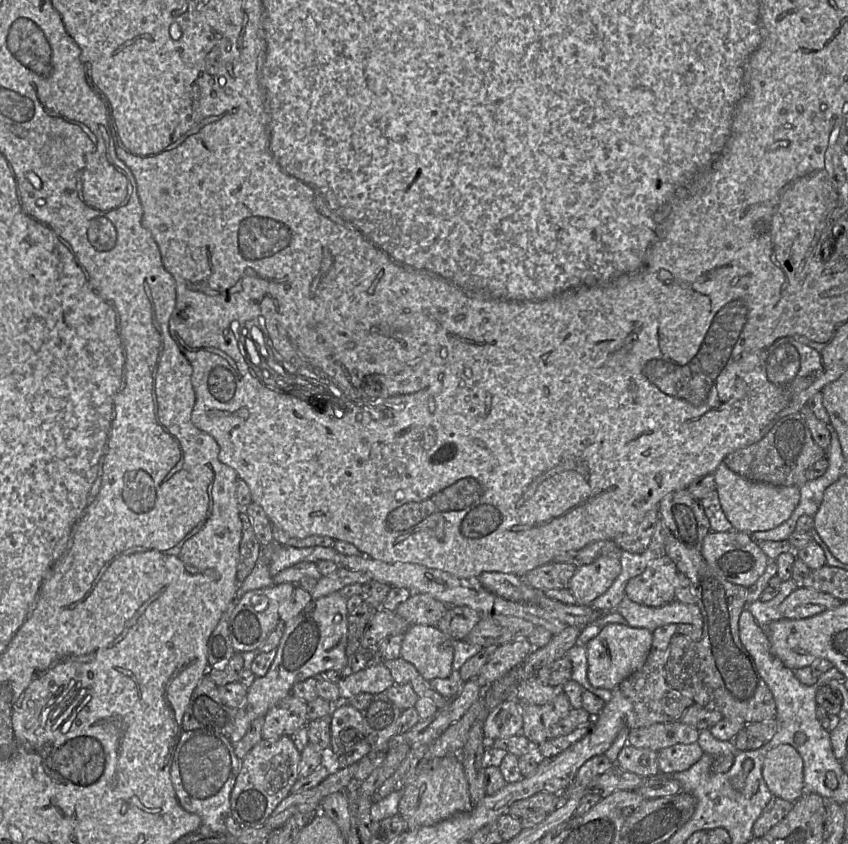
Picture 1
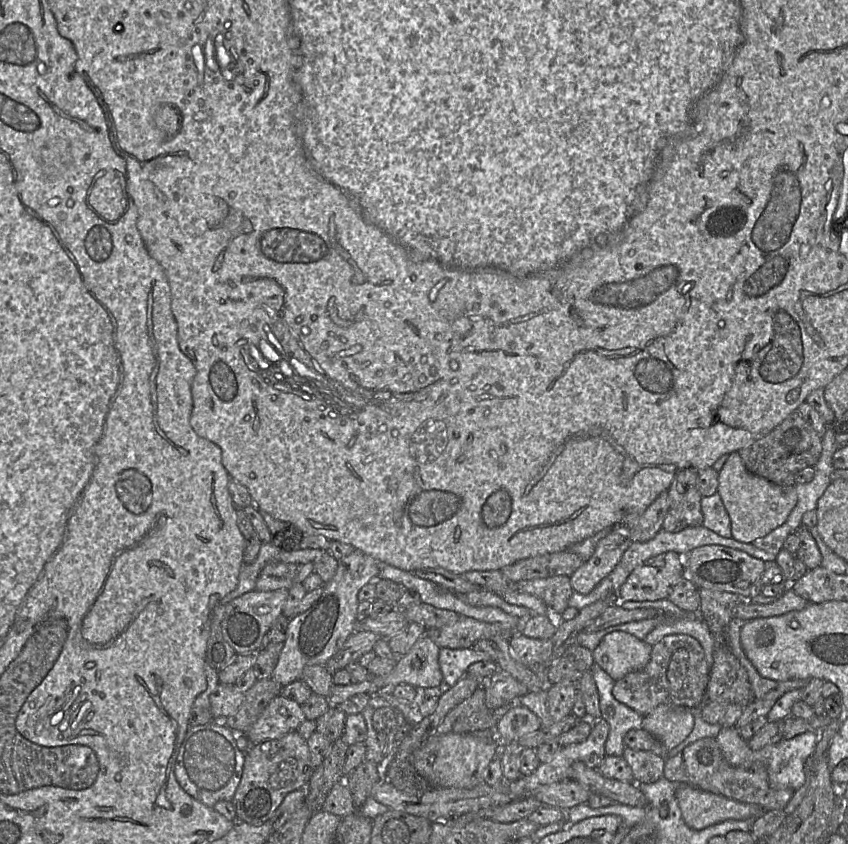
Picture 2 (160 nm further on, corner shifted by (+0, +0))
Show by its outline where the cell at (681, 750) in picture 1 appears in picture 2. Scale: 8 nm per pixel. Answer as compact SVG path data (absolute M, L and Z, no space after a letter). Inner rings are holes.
M715 738L700 739L677 755L666 758L663 777L671 782L687 784L735 801L756 804L764 811L784 810L795 793L791 789L772 788L769 784L767 766L764 763L756 762L744 767L729 764Z

